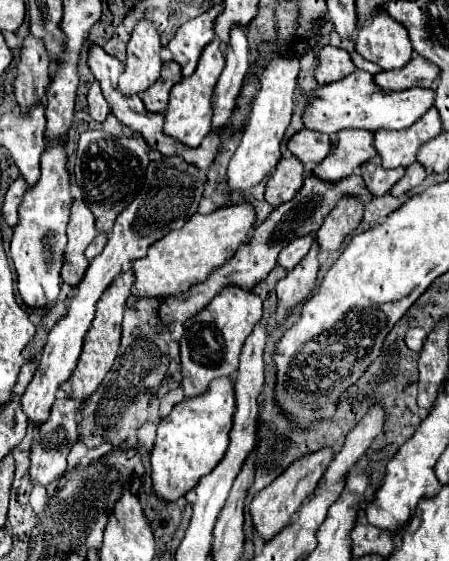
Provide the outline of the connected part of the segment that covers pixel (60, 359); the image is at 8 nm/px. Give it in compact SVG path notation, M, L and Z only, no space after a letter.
M161 157L147 167L147 177L141 197L135 197L135 201L127 209L123 209L123 213L119 213L103 253L89 263L87 273L83 275L81 283L75 287L75 295L69 301L65 317L59 319L47 335L47 345L43 347L43 353L39 357L39 367L35 371L35 377L27 385L21 397L23 411L31 421L35 423L47 421L57 389L71 377L73 369L77 367L83 337L91 327L91 321L95 317L95 303L99 301L103 291L113 283L117 275L129 269L135 259L145 257L149 245L153 245L169 231L181 229L185 221L193 213L197 213L197 205L203 197L203 185L205 185L205 175L201 175L197 167L187 165L181 157Z

